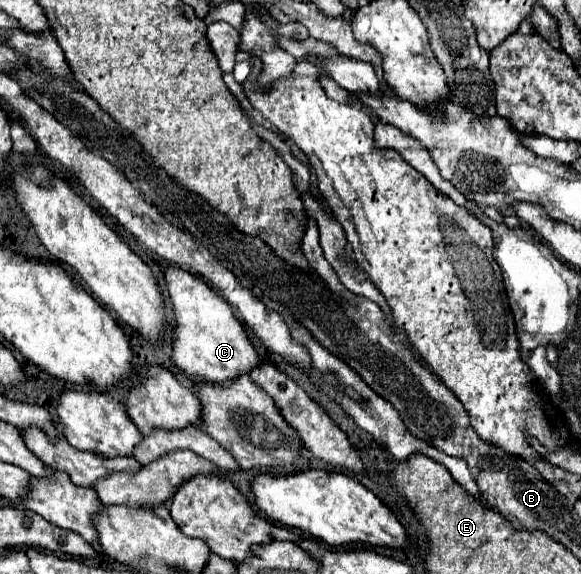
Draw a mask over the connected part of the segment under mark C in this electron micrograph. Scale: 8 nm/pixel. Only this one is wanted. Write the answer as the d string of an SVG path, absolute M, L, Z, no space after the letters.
M170 267L164 269L164 275L176 319L176 341L172 359L186 375L206 383L226 383L262 365L258 353L248 341L244 327L234 317L230 305L222 297L218 297L216 291L212 291L202 279L184 269Z

